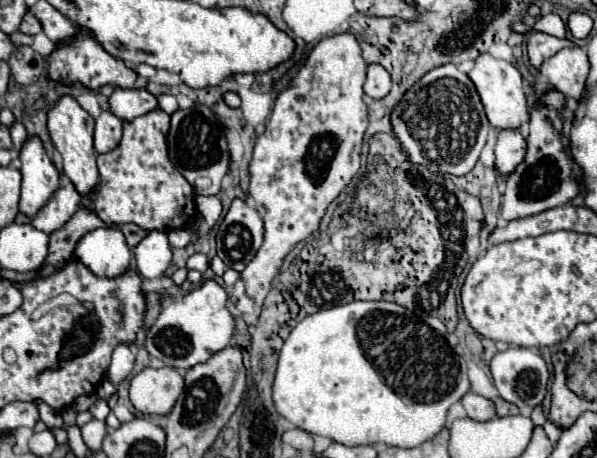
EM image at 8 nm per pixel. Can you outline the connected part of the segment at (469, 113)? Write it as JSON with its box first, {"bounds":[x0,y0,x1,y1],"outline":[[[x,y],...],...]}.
{"bounds":[392,64,490,176],"outline":[[[444,64],[424,74],[404,94],[396,110],[392,110],[392,130],[412,164],[422,164],[434,174],[466,176],[478,162],[490,132],[490,122],[468,74],[460,72],[454,64]]]}

